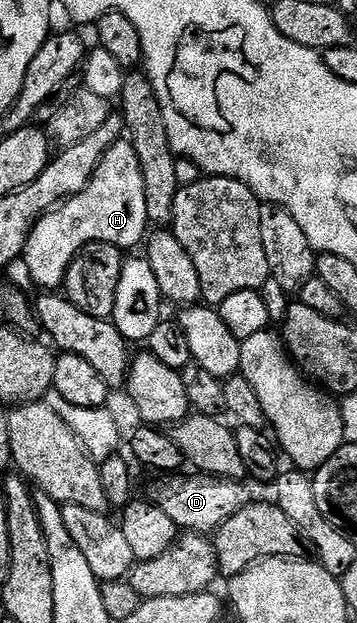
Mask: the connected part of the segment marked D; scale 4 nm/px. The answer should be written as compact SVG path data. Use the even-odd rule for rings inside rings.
M168 475L152 489L151 500L170 519L174 519L177 530L187 531L192 535L212 535L242 507L250 504L247 484L239 481L228 481L225 477L210 477L207 475Z

